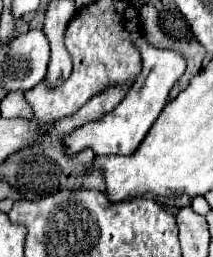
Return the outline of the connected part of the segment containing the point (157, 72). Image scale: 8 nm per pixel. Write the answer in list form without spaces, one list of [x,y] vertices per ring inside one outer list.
[[[135,32],[131,35],[133,43],[139,47],[142,56],[143,71],[141,77],[129,87],[125,99],[111,111],[107,113],[97,125],[83,125],[83,129],[77,129],[73,137],[69,137],[69,153],[77,153],[85,147],[91,147],[95,155],[127,155],[137,149],[137,145],[143,141],[145,133],[149,127],[155,123],[159,117],[161,109],[169,101],[169,93],[179,81],[179,77],[185,73],[185,59],[175,53],[175,51],[161,51],[151,47],[145,35],[141,32]]]

